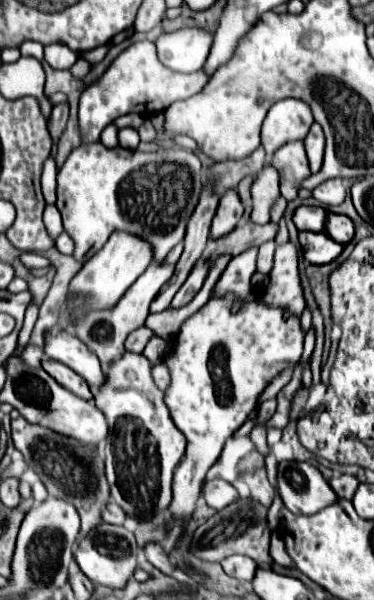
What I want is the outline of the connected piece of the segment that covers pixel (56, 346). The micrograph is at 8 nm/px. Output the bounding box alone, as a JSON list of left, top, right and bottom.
[44,331,106,393]

